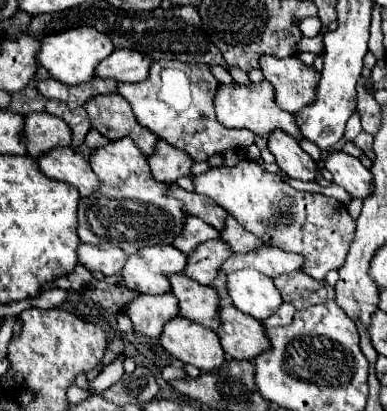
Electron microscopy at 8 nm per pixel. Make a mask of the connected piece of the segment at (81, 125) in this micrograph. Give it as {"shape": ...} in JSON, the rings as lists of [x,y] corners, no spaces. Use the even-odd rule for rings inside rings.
{"shape":[[[47,101],[47,111],[53,113],[53,115],[57,115],[57,117],[61,117],[71,127],[71,133],[73,133],[71,147],[79,149],[83,145],[83,141],[85,141],[87,131],[91,129],[91,123],[89,123],[89,117],[87,117],[85,109],[83,107],[69,109],[61,101]]]}

